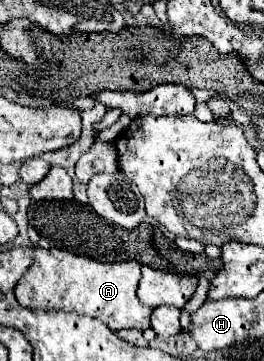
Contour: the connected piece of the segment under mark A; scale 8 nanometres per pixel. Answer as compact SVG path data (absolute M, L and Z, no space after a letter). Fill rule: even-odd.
M34 249L34 261L16 285L16 299L28 309L54 309L74 311L78 315L90 315L100 319L112 331L118 329L148 329L150 313L148 305L142 305L136 287L140 281L140 263L100 263L96 259L80 257L62 249Z

